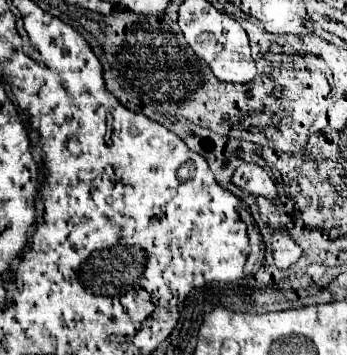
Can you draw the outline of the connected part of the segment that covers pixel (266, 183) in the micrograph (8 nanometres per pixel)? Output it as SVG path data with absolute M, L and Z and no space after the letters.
M242 164L236 168L232 176L232 184L242 188L252 196L264 196L268 200L278 198L278 190L270 178L270 174L256 164Z

